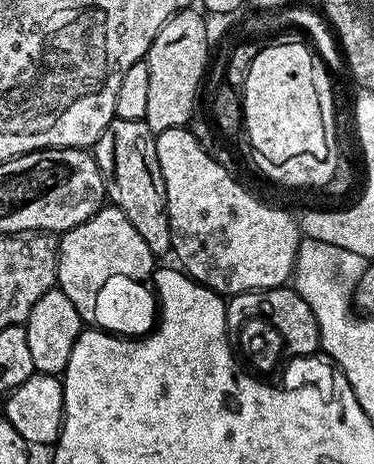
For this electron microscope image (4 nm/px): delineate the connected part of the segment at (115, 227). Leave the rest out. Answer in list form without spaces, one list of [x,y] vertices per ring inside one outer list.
[[[115,206],[99,208],[86,222],[74,226],[69,232],[59,237],[58,270],[56,282],[66,298],[74,302],[74,310],[78,310],[81,321],[88,316],[88,308],[92,308],[92,296],[96,296],[96,288],[109,280],[112,272],[124,272],[124,276],[132,282],[142,280],[134,266],[148,266],[154,262],[150,246],[142,239],[142,234],[134,230],[130,218],[122,214]]]

